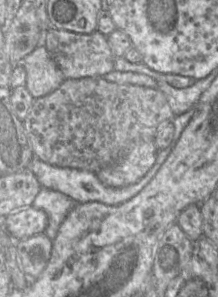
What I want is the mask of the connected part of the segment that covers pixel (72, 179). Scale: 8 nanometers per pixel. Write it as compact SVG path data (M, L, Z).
M195 106L190 110L186 111L185 113L174 117L174 138L172 143L167 148L158 151L154 165L140 180L138 180L134 184L125 187L114 188L105 186L93 172L75 168L54 166L40 160L35 156L33 157L27 168L35 175L42 187L61 192L70 197L76 203L96 201L106 205L120 205L136 196L152 180L161 165L164 163L164 161L174 149L177 141L180 138L181 133L188 125L194 114Z

